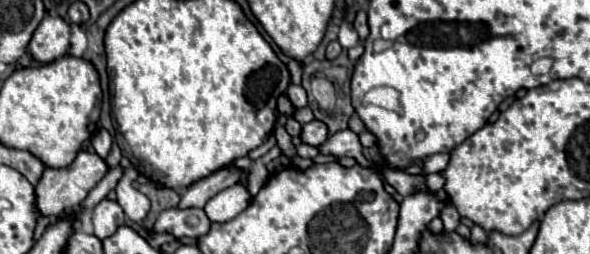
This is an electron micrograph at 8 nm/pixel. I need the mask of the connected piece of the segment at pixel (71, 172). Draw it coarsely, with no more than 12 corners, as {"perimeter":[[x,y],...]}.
{"perimeter":[[80,150],[66,168],[46,168],[36,186],[40,214],[80,202],[110,170]]}

